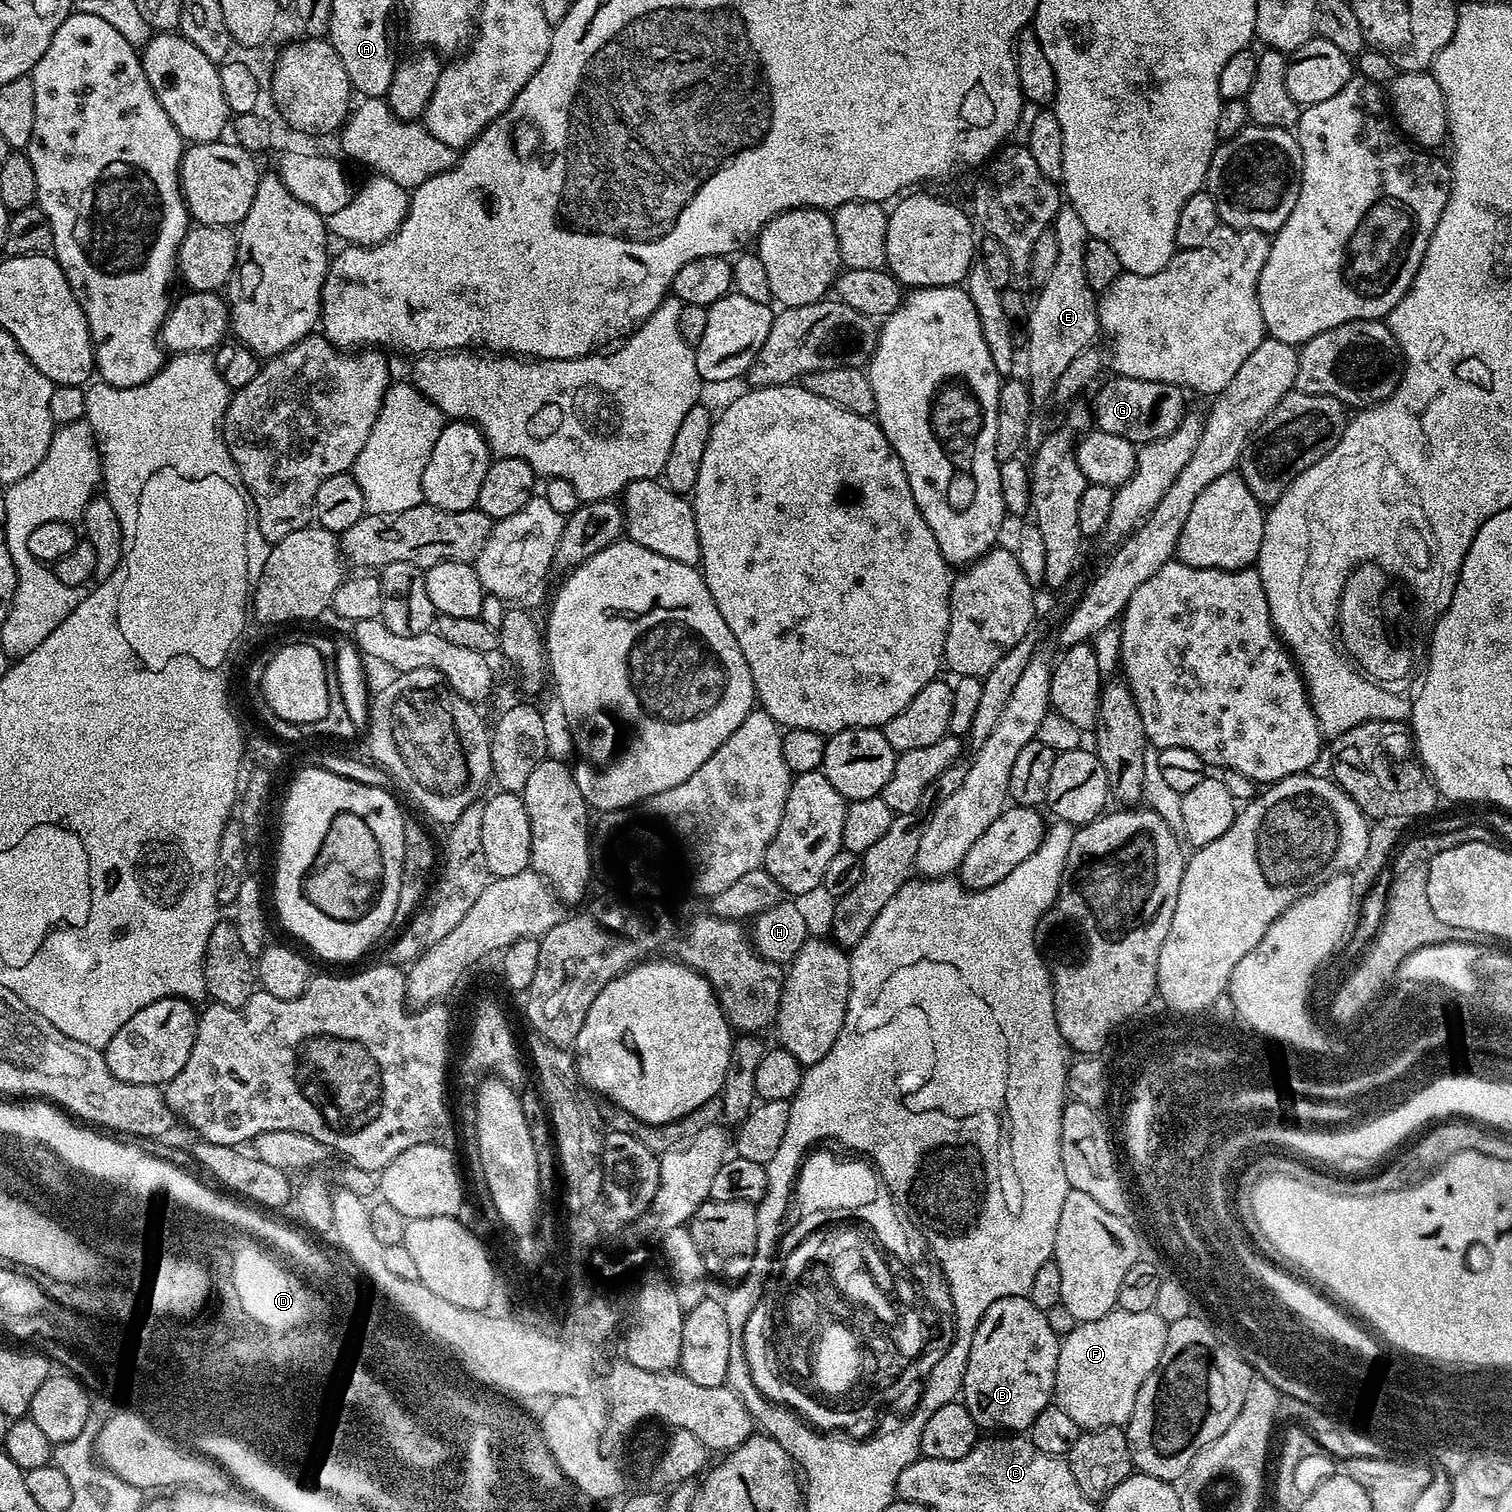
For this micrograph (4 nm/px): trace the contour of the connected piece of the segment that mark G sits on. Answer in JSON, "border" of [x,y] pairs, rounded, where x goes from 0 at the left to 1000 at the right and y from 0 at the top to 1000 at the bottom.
{"border":[[[738,249],[733,254],[729,255],[725,262],[724,282],[731,287],[739,287],[739,290],[745,290],[749,295],[768,291],[783,278],[783,261],[784,257],[780,254]]]}

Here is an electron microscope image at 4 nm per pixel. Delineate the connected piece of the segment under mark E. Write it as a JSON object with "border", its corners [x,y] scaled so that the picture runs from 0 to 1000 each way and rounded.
{"border":[[[707,135],[702,136],[696,147],[696,153],[700,159],[699,175],[696,181],[692,184],[692,187],[687,191],[686,198],[683,199],[681,206],[680,212],[680,249],[681,252],[681,259],[683,268],[693,267],[696,264],[696,259],[702,249],[705,242],[713,237],[714,234],[720,230],[723,229],[722,224],[727,222],[727,203],[726,197],[723,191],[720,189],[720,185],[718,180],[718,164],[718,160],[721,158],[718,149],[716,147],[716,144],[713,144],[713,140]]]}

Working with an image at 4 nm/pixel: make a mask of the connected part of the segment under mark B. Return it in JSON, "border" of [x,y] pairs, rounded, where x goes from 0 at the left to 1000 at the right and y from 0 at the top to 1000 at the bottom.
{"border":[[[679,857],[663,858],[652,866],[647,874],[647,880],[644,880],[643,883],[636,919],[636,927],[639,933],[642,933],[642,938],[644,938],[646,945],[663,946],[667,948],[675,948],[682,945],[684,938],[687,938],[687,935],[689,935],[689,933],[697,926],[701,887],[702,884],[694,880],[694,874],[692,874],[690,868],[687,868]]]}

